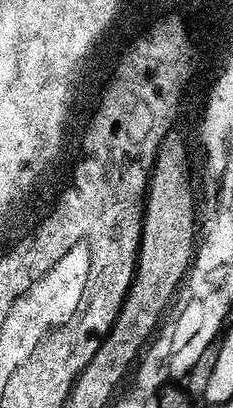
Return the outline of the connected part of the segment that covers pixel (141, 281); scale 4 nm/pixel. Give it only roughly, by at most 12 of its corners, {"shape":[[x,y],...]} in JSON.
{"shape":[[182,141],[158,152],[122,314],[94,356],[126,365],[195,262],[194,177]]}

